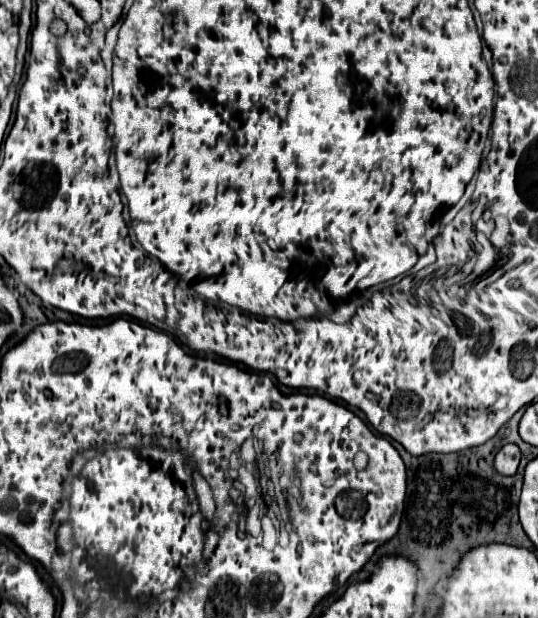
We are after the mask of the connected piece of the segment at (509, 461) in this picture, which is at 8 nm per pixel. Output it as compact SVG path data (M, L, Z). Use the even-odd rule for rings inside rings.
M504 445L494 459L494 469L502 475L514 475L520 463L520 449L518 445Z

